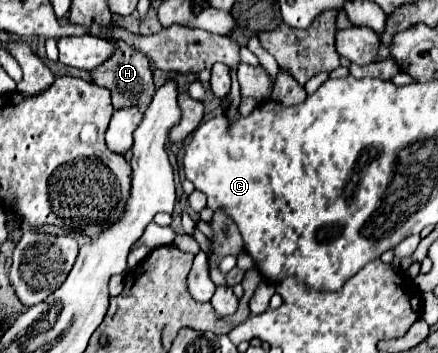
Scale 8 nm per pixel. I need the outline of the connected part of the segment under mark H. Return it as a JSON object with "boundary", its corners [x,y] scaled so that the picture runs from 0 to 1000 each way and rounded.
{"boundary":[[[267,119],[267,147],[263,159],[253,159],[244,176],[235,176],[226,193],[208,198],[212,232],[226,244],[240,244],[253,255],[253,278],[258,278],[258,300],[263,306],[299,306],[299,300],[317,300],[317,306],[336,306],[345,295],[345,278],[354,266],[354,244],[349,244],[349,221],[345,221],[345,187],[336,159],[308,147],[299,130],[290,130],[285,119]]]}

